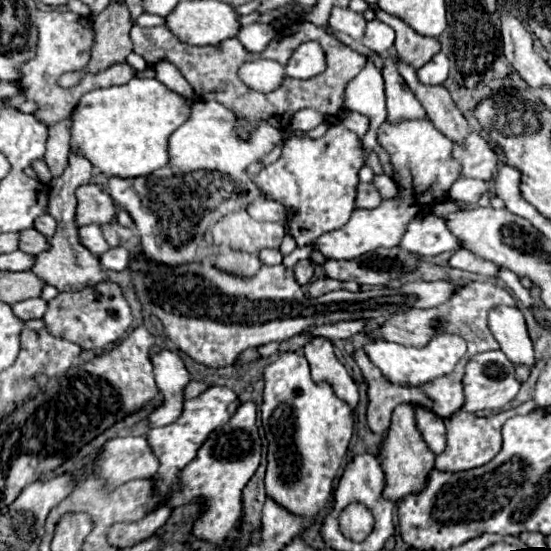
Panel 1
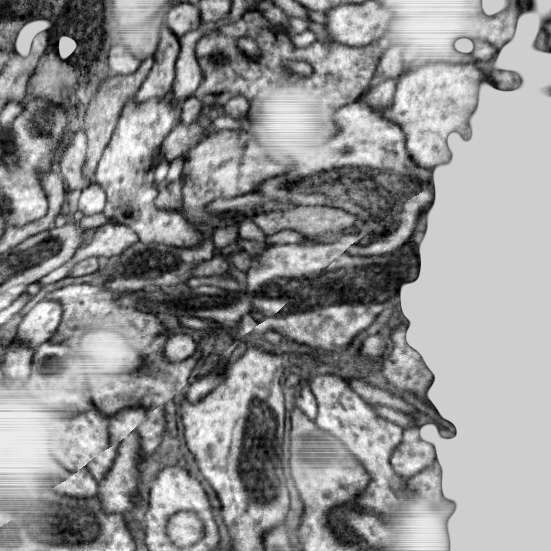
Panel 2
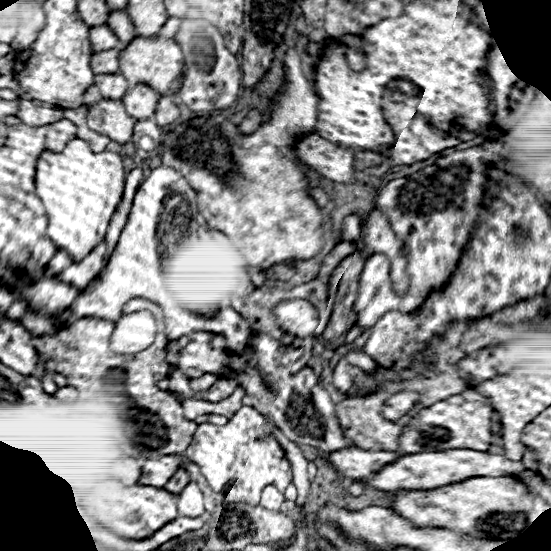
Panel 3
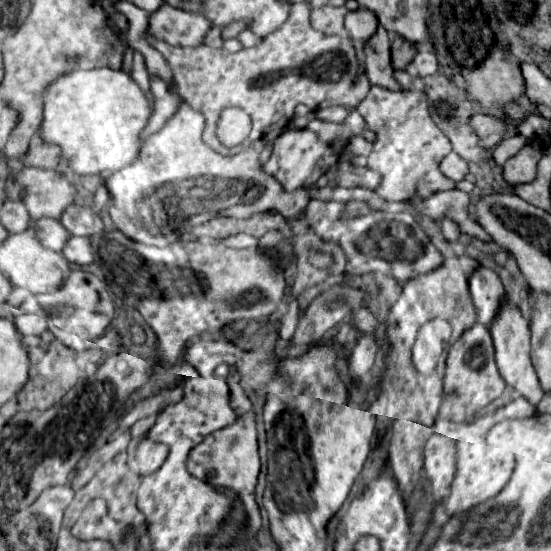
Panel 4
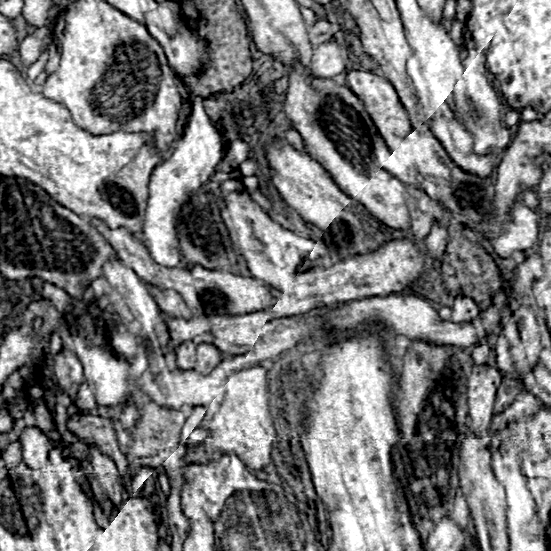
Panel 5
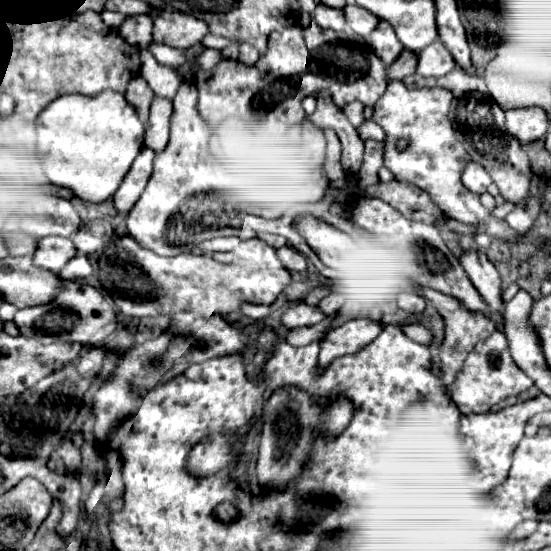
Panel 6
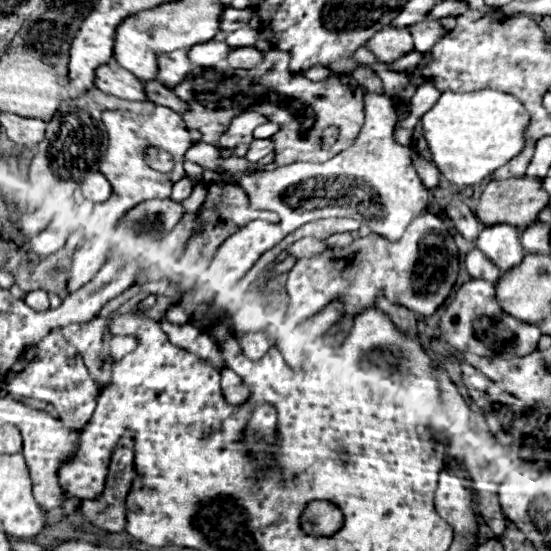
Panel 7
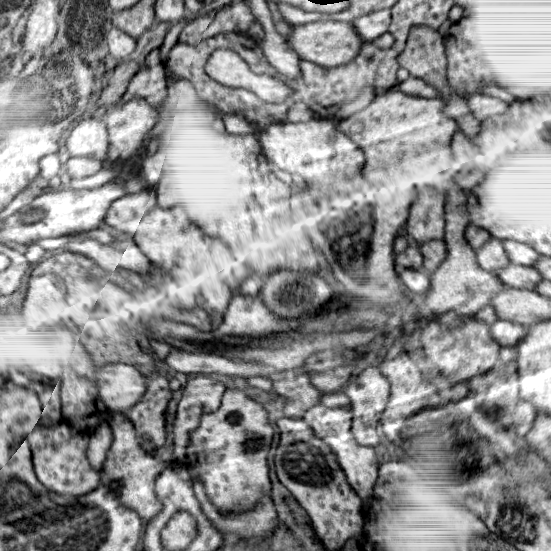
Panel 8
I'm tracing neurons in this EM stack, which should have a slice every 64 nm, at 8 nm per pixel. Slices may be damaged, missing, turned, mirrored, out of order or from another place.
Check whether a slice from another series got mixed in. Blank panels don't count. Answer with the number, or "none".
5

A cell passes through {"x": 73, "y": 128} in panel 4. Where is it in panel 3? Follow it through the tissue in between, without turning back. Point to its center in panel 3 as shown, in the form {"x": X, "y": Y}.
{"x": 79, "y": 189}

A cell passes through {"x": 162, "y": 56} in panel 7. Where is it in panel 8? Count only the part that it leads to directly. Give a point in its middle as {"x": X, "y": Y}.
{"x": 150, "y": 82}

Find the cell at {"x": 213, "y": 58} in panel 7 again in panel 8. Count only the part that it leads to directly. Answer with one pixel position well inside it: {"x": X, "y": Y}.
{"x": 167, "y": 7}

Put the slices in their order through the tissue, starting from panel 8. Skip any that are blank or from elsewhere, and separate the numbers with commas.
8, 1, 2, 4, 3, 6, 7

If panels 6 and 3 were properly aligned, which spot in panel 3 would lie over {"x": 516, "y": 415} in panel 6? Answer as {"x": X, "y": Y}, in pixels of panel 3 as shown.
{"x": 510, "y": 428}

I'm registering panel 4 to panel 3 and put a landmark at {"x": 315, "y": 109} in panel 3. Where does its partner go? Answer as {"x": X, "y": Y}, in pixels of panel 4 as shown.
{"x": 182, "y": 385}

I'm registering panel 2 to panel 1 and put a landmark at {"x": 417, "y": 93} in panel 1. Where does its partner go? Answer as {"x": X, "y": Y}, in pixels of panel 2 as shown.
{"x": 136, "y": 83}

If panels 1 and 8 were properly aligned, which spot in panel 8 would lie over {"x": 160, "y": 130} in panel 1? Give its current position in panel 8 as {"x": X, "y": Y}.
{"x": 377, "y": 145}

